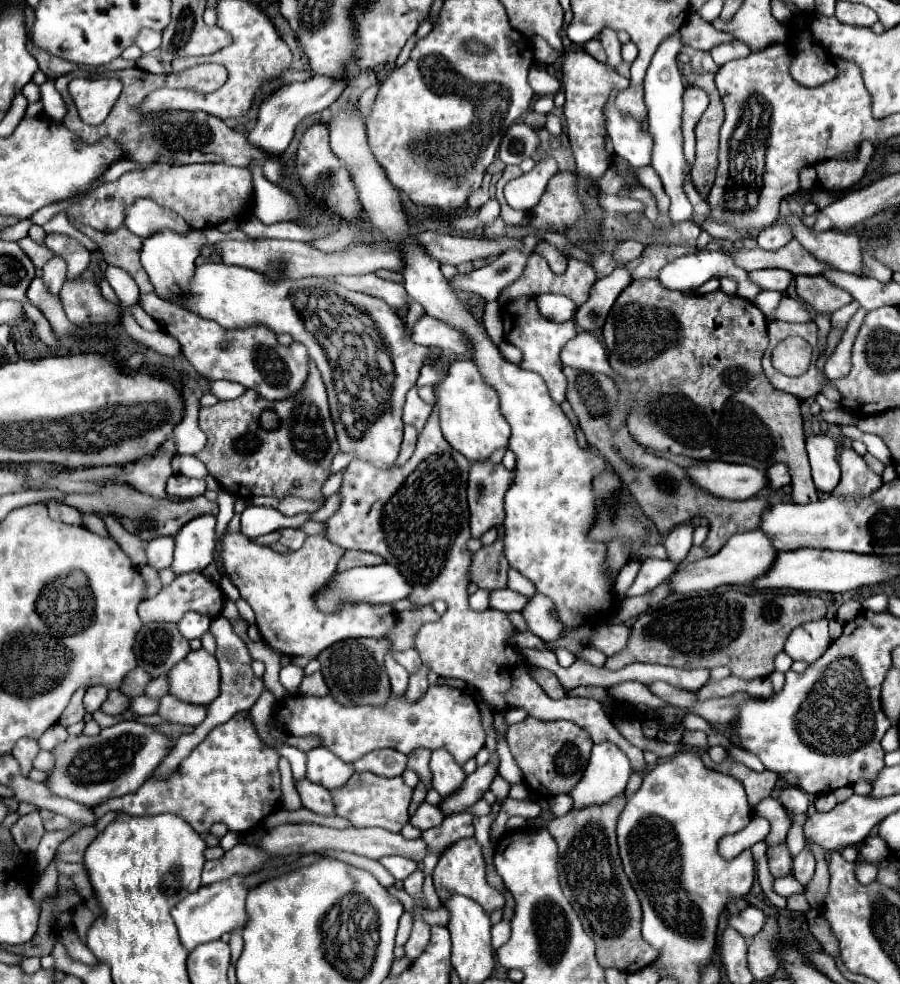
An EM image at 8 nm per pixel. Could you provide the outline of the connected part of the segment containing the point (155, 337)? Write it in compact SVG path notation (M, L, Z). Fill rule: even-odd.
M128 311L122 313L122 325L133 339L149 349L169 357L180 353L180 345L171 335L163 330L148 332L142 329Z

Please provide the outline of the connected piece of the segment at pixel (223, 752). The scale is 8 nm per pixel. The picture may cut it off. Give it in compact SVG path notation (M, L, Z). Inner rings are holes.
M237 713L231 721L209 731L205 741L181 761L179 769L169 779L149 779L135 793L97 805L95 817L101 819L107 811L125 811L133 817L177 813L203 835L209 833L213 823L225 823L229 831L245 835L277 809L279 797L279 755L259 739L247 713Z

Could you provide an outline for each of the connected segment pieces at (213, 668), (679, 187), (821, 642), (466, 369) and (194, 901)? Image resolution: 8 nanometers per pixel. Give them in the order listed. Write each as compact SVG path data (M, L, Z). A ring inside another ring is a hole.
M205 649L191 651L169 671L169 693L181 701L209 705L221 691L221 671L215 655Z
M675 33L673 37L667 37L659 45L657 53L653 55L651 65L647 69L647 77L645 77L645 105L647 105L647 111L649 111L649 131L655 139L651 167L661 177L665 193L671 199L669 215L671 215L673 223L681 223L681 221L687 221L691 217L691 203L689 203L689 199L685 195L685 189L683 189L685 179L687 179L687 175L685 175L687 161L683 157L683 137L681 137L681 111L683 111L681 95L683 95L685 85L681 81L681 71L677 69L677 61L675 61L681 47L683 47L681 33Z
M821 617L817 621L809 621L793 629L793 633L787 637L785 653L793 661L813 663L825 653L829 645L831 645L831 637L827 633L827 619Z
M471 359L455 361L449 369L449 375L435 387L435 393L441 431L453 449L457 449L469 461L483 461L495 449L507 447L511 431L499 409L497 391L491 385L485 385L481 371Z
M235 875L227 881L219 881L207 887L199 887L197 891L189 893L183 901L179 901L171 909L171 917L179 929L179 939L187 951L193 951L199 943L215 941L223 933L229 933L233 929L241 929L247 923L247 913L245 913L245 897L247 889L243 887L243 875Z

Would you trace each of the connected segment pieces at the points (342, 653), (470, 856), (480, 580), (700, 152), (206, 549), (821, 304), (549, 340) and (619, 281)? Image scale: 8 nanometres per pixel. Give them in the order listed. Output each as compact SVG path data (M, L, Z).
M373 637L339 641L325 649L317 659L321 663L329 695L335 701L341 701L341 705L385 705L391 697L391 685L383 665L385 653L389 653L389 641Z
M473 837L461 839L443 851L443 855L433 871L433 881L435 881L435 891L441 899L443 897L447 899L449 893L459 893L459 895L465 895L465 897L477 901L487 913L505 905L503 895L499 891L495 891L493 887L489 887L489 883L485 879L485 863L483 863L481 847L477 845L477 841Z
M497 539L495 543L481 547L479 551L473 553L471 581L475 581L479 587L483 587L487 591L505 589L507 571L509 571L509 563L505 561L503 539Z
M687 65L683 69L687 75L687 81L691 81L695 87L705 89L709 95L709 107L701 115L701 121L697 123L697 159L691 169L691 181L699 195L707 199L707 193L713 185L715 169L717 169L717 147L719 147L719 129L723 123L723 103L717 93L713 73L701 73L699 77L693 75L693 69Z
M199 515L185 523L175 537L175 555L171 569L177 575L203 571L213 563L215 553L215 515Z
M799 275L797 295L813 309L815 315L831 315L853 301L851 293L847 293L845 289L837 289L821 275Z
M517 297L517 301L509 301L505 309L501 309L501 319L503 319L503 329L505 329L505 339L521 349L523 359L521 359L521 369L535 371L543 377L543 381L549 387L549 395L555 403L565 401L565 391L567 391L567 379L561 371L561 361L559 361L559 351L561 347L577 333L575 323L555 323L545 319L541 313L537 313L537 301L535 297Z
M617 267L609 277L597 279L591 287L589 299L575 311L577 327L583 331L599 333L611 305L631 281L631 271L627 267Z

